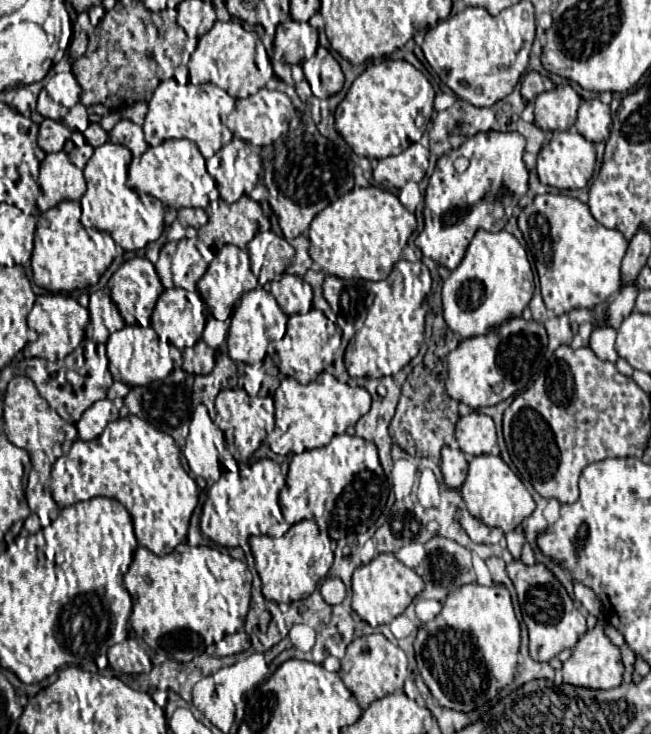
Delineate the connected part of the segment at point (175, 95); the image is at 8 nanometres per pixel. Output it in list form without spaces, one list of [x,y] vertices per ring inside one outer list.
[[[167,79],[159,83],[159,87],[155,89],[149,101],[149,109],[143,123],[145,141],[155,147],[167,139],[189,139],[199,147],[201,155],[209,159],[221,149],[224,143],[232,140],[233,135],[227,126],[223,125],[223,119],[233,111],[236,100],[213,83],[181,89],[175,83],[175,79]]]

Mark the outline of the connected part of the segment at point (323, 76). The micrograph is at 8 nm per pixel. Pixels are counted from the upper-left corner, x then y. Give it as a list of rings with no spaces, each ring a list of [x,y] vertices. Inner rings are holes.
[[[319,46],[315,55],[302,64],[302,69],[314,96],[325,99],[341,91],[343,71],[328,49]]]

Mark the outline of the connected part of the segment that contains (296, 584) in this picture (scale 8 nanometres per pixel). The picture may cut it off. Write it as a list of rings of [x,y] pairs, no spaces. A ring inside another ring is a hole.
[[[299,521],[291,525],[291,529],[283,537],[259,535],[259,537],[249,539],[253,557],[255,557],[255,569],[263,583],[265,599],[277,601],[277,603],[293,603],[293,601],[309,597],[317,589],[317,583],[329,571],[329,565],[319,567],[321,549],[323,549],[321,541],[323,545],[331,547],[327,530],[326,537],[320,537],[320,530],[315,521]]]

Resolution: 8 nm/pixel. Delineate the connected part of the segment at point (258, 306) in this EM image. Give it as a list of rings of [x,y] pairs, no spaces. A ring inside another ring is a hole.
[[[256,288],[241,297],[241,303],[237,305],[235,313],[231,315],[231,327],[229,327],[229,357],[233,361],[241,363],[259,363],[269,353],[271,340],[282,339],[285,335],[285,323],[288,316],[279,309],[275,298],[263,288]]]

